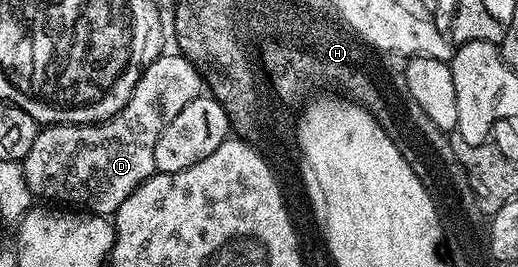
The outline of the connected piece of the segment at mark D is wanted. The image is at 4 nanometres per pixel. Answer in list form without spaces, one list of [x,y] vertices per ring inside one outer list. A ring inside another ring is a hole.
[[[179,53],[172,55],[160,55],[156,60],[149,62],[141,71],[138,81],[134,85],[134,93],[130,93],[130,99],[126,101],[126,105],[117,115],[111,115],[110,118],[102,120],[100,123],[53,123],[51,125],[41,126],[38,137],[34,137],[34,145],[30,148],[30,153],[26,153],[26,157],[22,160],[24,168],[24,180],[28,186],[29,192],[33,196],[39,197],[41,200],[52,201],[48,199],[57,199],[57,204],[71,205],[76,209],[87,209],[93,215],[111,216],[122,205],[122,201],[126,201],[126,197],[130,197],[130,193],[134,193],[134,189],[138,189],[138,185],[145,183],[152,175],[156,174],[156,166],[154,165],[154,145],[158,145],[158,137],[162,134],[162,129],[166,129],[166,125],[170,125],[170,121],[174,121],[174,117],[178,117],[178,113],[182,113],[182,109],[186,109],[186,105],[190,105],[190,101],[194,101],[202,93],[202,82],[199,72],[196,71],[194,65],[190,61],[184,59]]]

